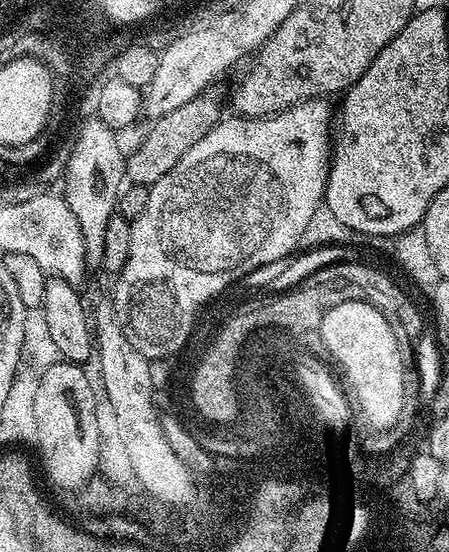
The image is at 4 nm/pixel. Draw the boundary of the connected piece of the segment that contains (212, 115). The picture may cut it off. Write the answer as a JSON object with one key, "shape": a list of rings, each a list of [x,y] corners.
{"shape":[[[203,93],[181,107],[166,113],[162,118],[153,120],[152,126],[145,135],[140,147],[125,160],[125,176],[133,185],[151,186],[158,179],[177,166],[190,147],[208,134],[222,119],[220,103],[210,94]]]}

